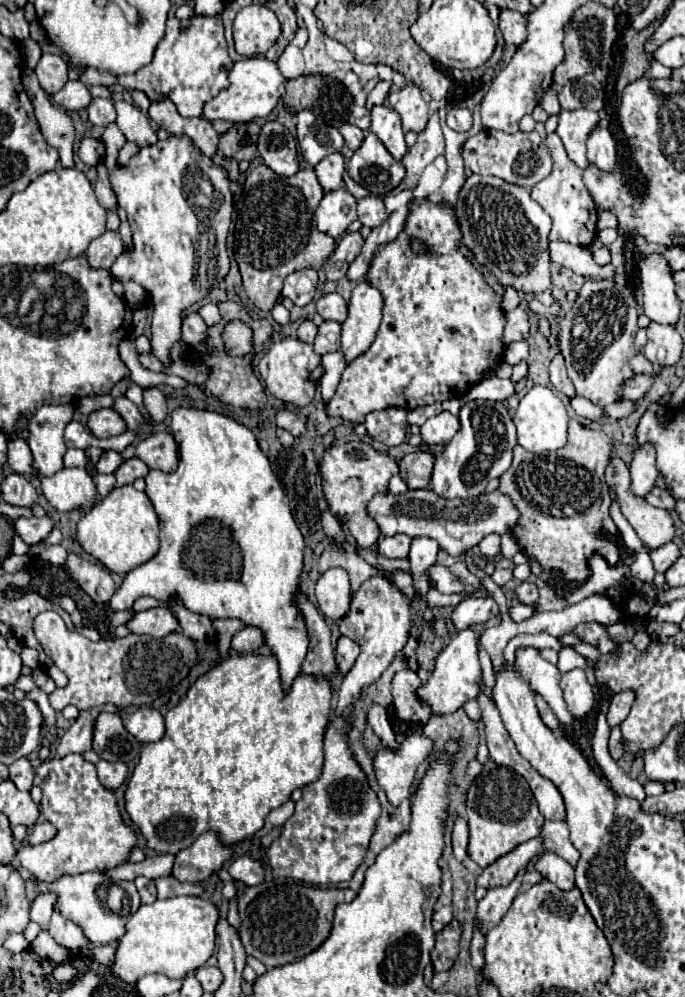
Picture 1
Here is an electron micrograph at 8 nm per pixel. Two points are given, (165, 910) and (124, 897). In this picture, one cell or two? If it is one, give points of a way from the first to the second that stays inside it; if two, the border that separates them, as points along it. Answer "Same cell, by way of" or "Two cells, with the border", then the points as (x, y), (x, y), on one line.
Two cells, with the border (117, 942), (120, 940), (120, 937), (122, 937), (122, 935), (124, 935), (125, 933), (125, 926), (128, 922), (128, 919), (140, 908), (141, 904)

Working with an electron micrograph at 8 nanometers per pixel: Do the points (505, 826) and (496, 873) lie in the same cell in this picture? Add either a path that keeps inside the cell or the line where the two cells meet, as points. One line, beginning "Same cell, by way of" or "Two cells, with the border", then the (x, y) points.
Two cells, with the border (484, 868), (494, 863), (502, 855), (510, 853), (520, 843), (541, 835)

